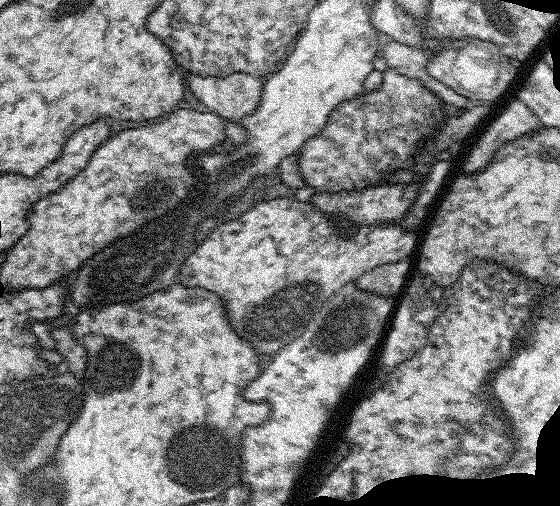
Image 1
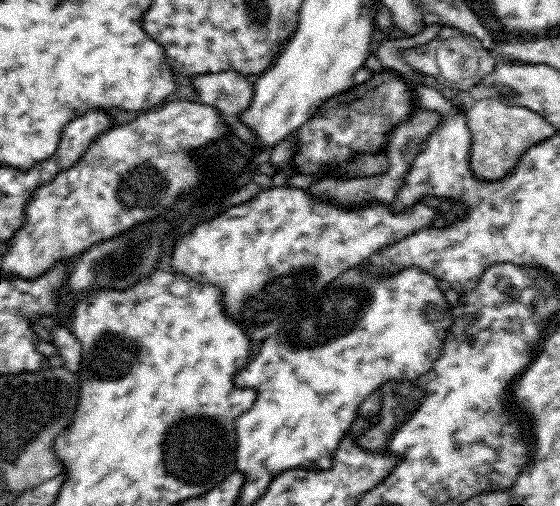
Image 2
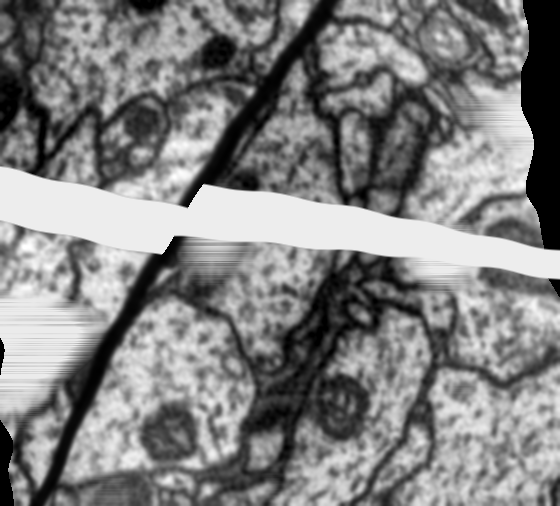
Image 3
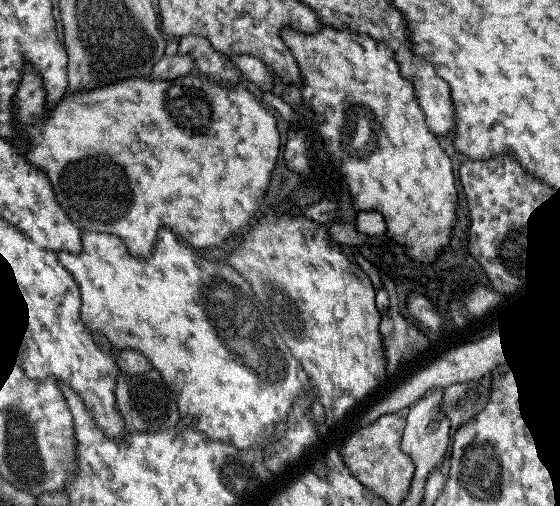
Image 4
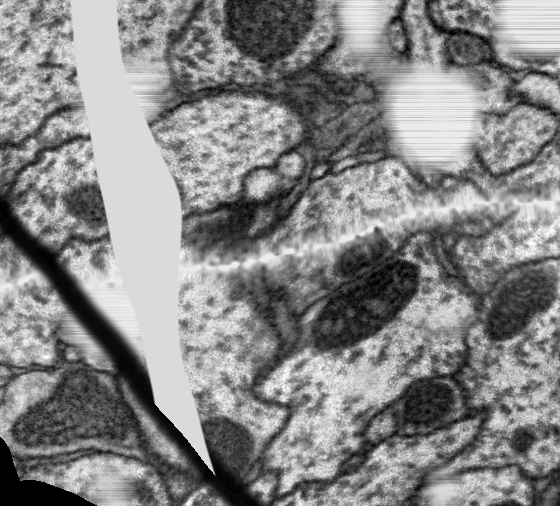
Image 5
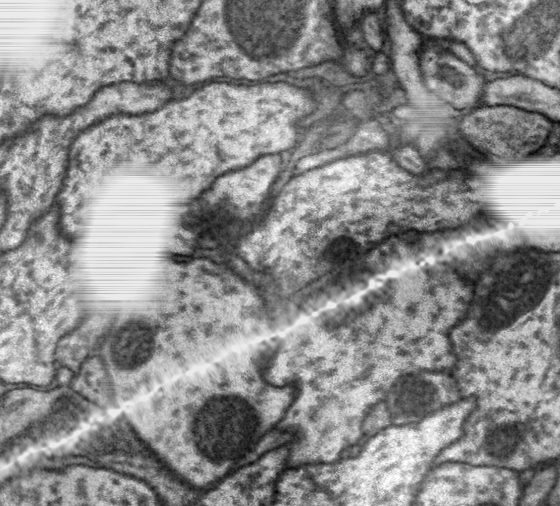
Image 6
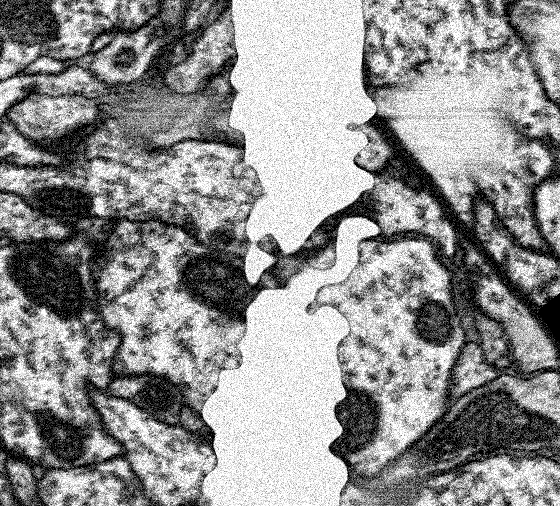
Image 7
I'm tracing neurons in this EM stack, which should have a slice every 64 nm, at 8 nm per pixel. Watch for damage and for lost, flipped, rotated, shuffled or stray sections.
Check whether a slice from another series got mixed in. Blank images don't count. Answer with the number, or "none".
none

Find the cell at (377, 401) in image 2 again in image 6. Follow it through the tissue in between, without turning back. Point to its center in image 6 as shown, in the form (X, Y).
(379, 417)

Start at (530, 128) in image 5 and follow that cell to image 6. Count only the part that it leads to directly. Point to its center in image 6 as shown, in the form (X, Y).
(505, 136)

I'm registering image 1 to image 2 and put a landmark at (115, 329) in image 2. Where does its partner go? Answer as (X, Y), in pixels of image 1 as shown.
(126, 335)

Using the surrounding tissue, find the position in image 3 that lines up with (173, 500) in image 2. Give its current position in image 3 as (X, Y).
(49, 410)

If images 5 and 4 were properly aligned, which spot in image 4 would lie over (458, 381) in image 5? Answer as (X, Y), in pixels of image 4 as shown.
(174, 431)

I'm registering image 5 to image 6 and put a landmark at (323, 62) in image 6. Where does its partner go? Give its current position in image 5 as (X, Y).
(341, 62)

